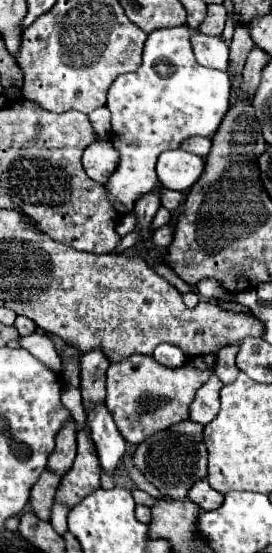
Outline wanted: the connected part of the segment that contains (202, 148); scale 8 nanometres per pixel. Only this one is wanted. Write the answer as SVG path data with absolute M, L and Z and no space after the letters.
M194 136L194 138L186 140L186 142L184 142L180 148L182 148L182 150L186 150L186 152L192 152L192 154L198 154L198 156L206 158L206 156L208 156L208 152L210 152L210 146L212 146L210 138Z

